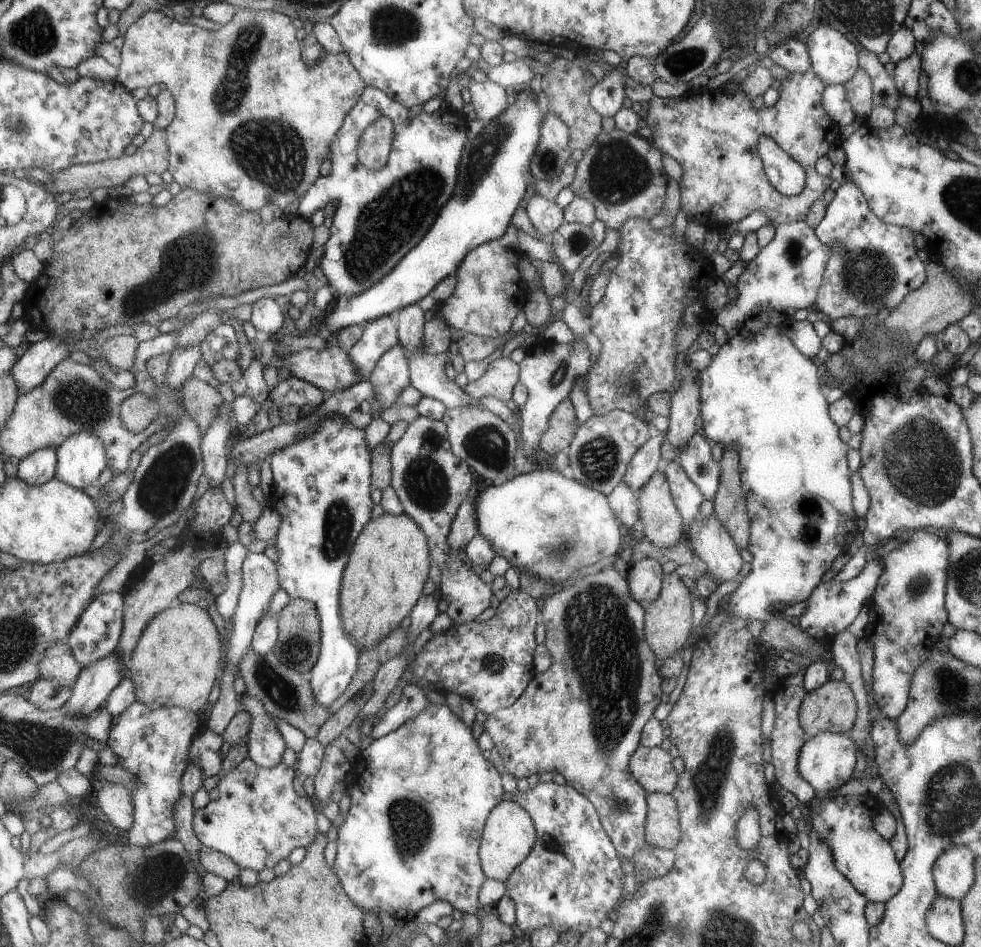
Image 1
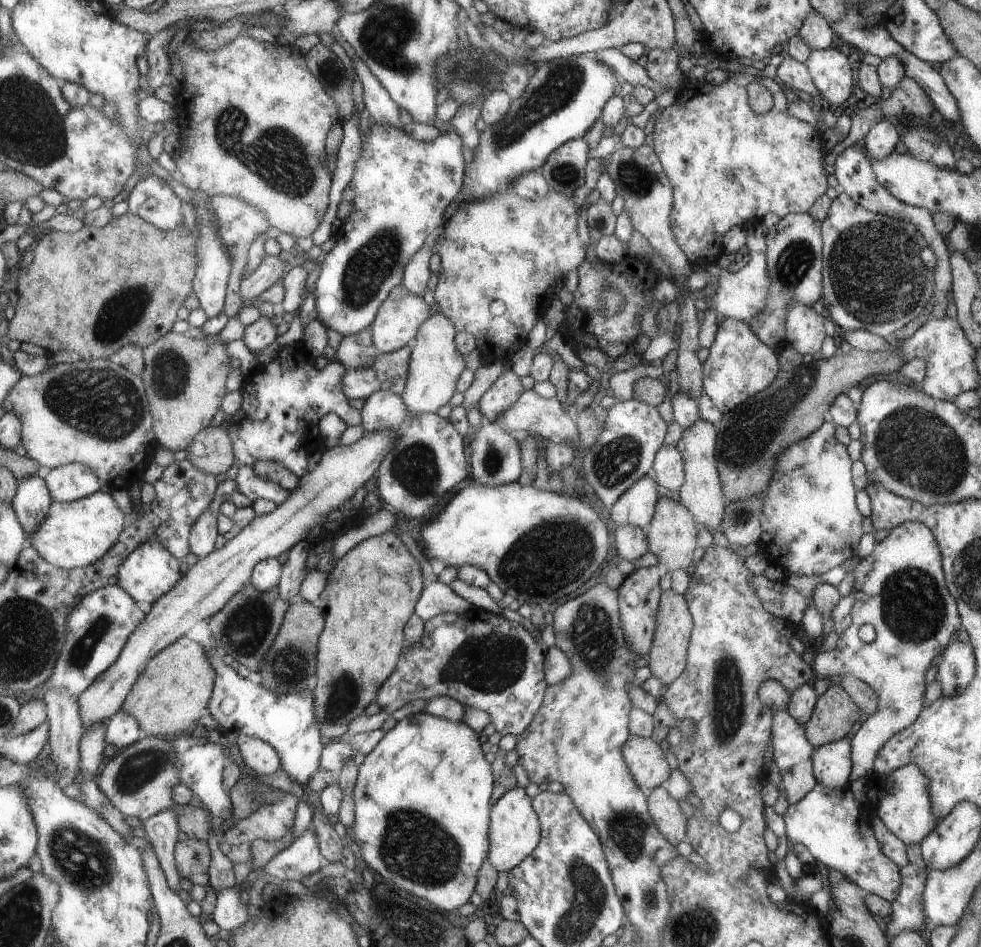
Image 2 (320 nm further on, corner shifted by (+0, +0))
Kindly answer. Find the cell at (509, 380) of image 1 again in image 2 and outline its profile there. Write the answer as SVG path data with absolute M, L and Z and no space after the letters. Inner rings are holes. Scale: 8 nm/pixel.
M509 368L502 372L480 400L480 409L488 421L495 421L525 392L521 378Z

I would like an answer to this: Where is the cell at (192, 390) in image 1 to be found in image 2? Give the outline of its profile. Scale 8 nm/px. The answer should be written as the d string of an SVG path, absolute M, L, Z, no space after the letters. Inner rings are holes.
M222 427L204 428L190 446L189 458L203 472L219 476L236 463L231 435Z

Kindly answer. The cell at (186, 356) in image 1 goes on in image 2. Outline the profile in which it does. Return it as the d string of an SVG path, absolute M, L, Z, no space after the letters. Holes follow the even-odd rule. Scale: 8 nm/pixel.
M177 181L171 186L175 192L189 202L193 209L196 210L196 218L200 219L200 242L199 242L199 269L197 269L196 277L194 278L194 295L198 297L200 306L203 307L211 317L219 316L225 310L225 296L227 296L227 282L229 282L229 274L231 274L231 260L229 258L228 247L224 245L224 240L218 235L216 229L218 224L215 222L214 207L208 201L207 193L203 191L194 191L189 187L184 187Z

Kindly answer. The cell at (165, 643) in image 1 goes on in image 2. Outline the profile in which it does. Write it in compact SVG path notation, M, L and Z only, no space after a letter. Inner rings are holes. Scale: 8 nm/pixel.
M182 636L152 658L122 709L139 719L145 735L178 738L190 733L190 728L208 708L216 685L216 674L205 646L189 636Z

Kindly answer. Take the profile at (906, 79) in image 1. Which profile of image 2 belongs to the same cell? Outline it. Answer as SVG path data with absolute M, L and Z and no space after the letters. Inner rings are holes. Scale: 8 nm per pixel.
M904 76L891 90L889 98L886 100L877 98L875 106L861 110L859 114L856 110L853 112L848 135L838 142L833 150L838 153L849 145L857 144L872 124L885 117L896 120L903 112L903 114L925 118L933 110L934 106L928 94L914 80Z

